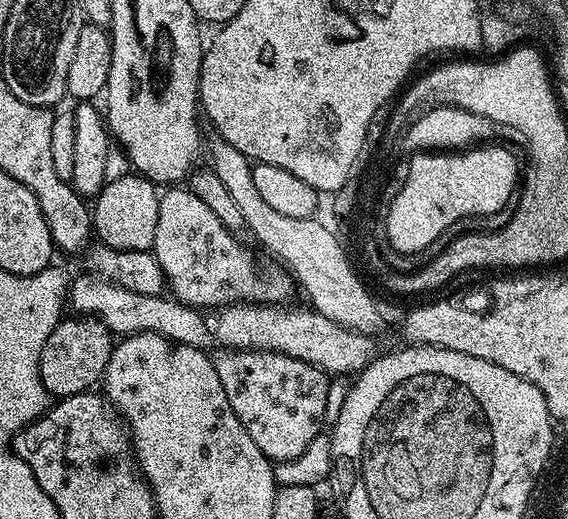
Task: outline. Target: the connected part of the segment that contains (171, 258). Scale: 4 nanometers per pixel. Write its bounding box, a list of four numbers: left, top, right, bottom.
[151,186,294,310]

